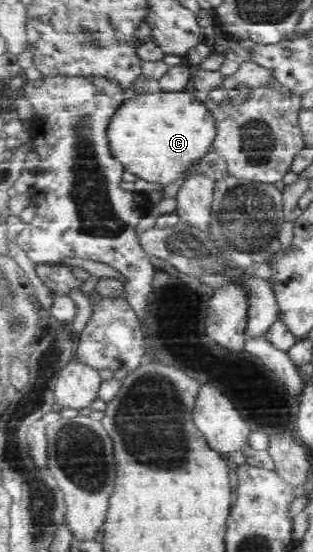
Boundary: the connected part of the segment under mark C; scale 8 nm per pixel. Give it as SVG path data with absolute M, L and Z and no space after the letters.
M193 90L179 93L130 95L107 129L115 159L127 172L162 187L187 180L187 171L205 155L212 156L218 126L206 103L194 97Z

